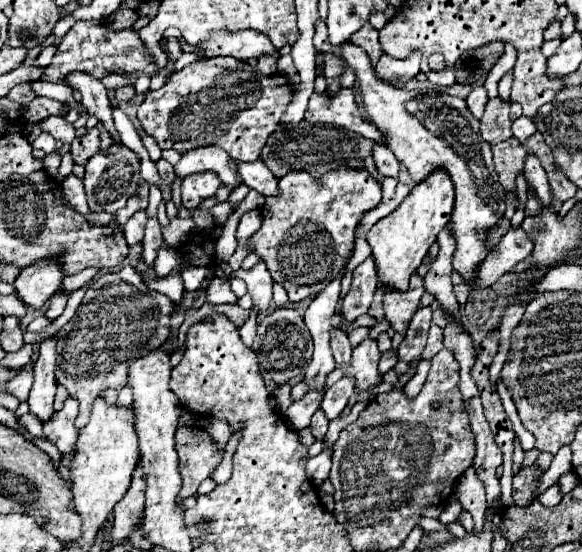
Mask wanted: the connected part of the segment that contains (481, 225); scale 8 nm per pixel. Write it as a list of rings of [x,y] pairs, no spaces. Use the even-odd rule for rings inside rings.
[[[322,18],[316,22],[314,46],[324,54],[330,52],[340,56],[346,62],[346,66],[354,70],[368,120],[380,130],[380,134],[386,140],[386,146],[400,160],[400,164],[406,166],[414,182],[424,180],[424,176],[428,176],[428,172],[432,172],[432,168],[438,166],[450,172],[458,198],[452,212],[452,224],[454,224],[452,232],[456,236],[454,270],[460,272],[466,282],[470,282],[474,278],[476,264],[480,264],[480,260],[488,254],[488,250],[484,248],[486,230],[504,216],[504,188],[496,180],[490,144],[486,144],[484,138],[480,136],[480,120],[472,116],[472,112],[466,106],[466,100],[436,90],[420,92],[420,102],[418,102],[420,114],[408,112],[406,104],[414,100],[418,92],[406,88],[394,88],[390,84],[384,84],[380,78],[376,78],[370,56],[366,56],[360,50],[360,46],[352,42],[332,46],[328,40],[326,22]]]

